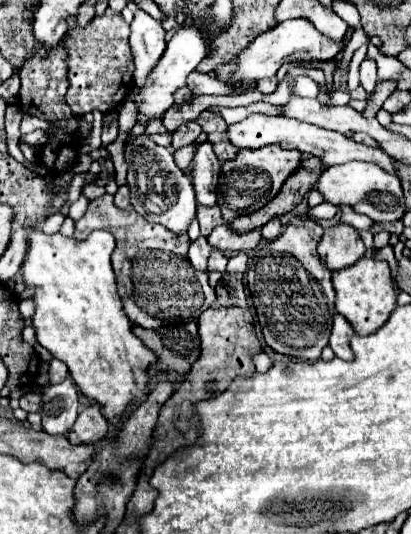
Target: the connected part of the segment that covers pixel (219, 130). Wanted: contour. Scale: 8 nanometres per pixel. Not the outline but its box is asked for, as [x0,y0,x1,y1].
[195,111,227,141]

